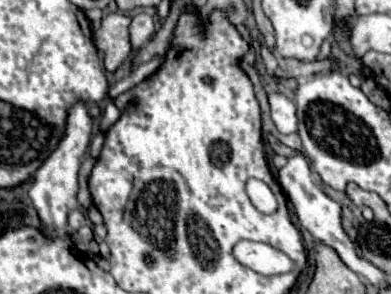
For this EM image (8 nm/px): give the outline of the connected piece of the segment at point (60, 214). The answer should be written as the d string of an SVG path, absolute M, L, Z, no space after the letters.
M78 101L68 111L66 131L64 131L64 137L60 139L58 147L48 155L48 159L42 163L42 167L38 167L38 171L34 173L34 181L32 181L28 195L34 203L34 209L38 211L40 219L42 219L42 223L46 223L46 227L48 227L46 235L50 235L50 237L66 237L66 233L68 233L66 215L68 215L68 211L78 209L78 201L76 201L78 169L80 169L82 157L90 145L90 137L92 137L92 117L88 113L86 103Z

